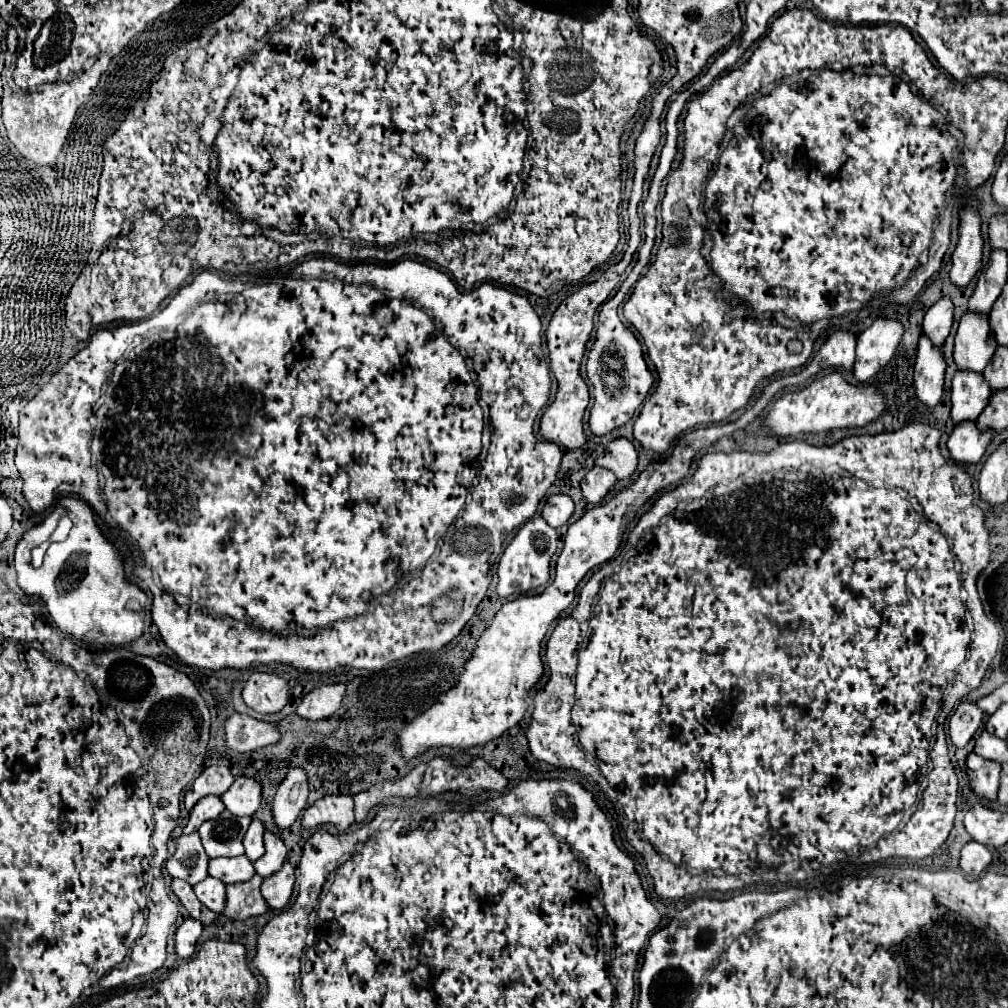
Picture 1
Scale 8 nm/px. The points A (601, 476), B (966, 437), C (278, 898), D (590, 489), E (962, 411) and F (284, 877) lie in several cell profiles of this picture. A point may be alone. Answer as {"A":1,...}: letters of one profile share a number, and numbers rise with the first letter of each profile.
{"A":1,"B":2,"C":3,"D":1,"E":4,"F":3}

